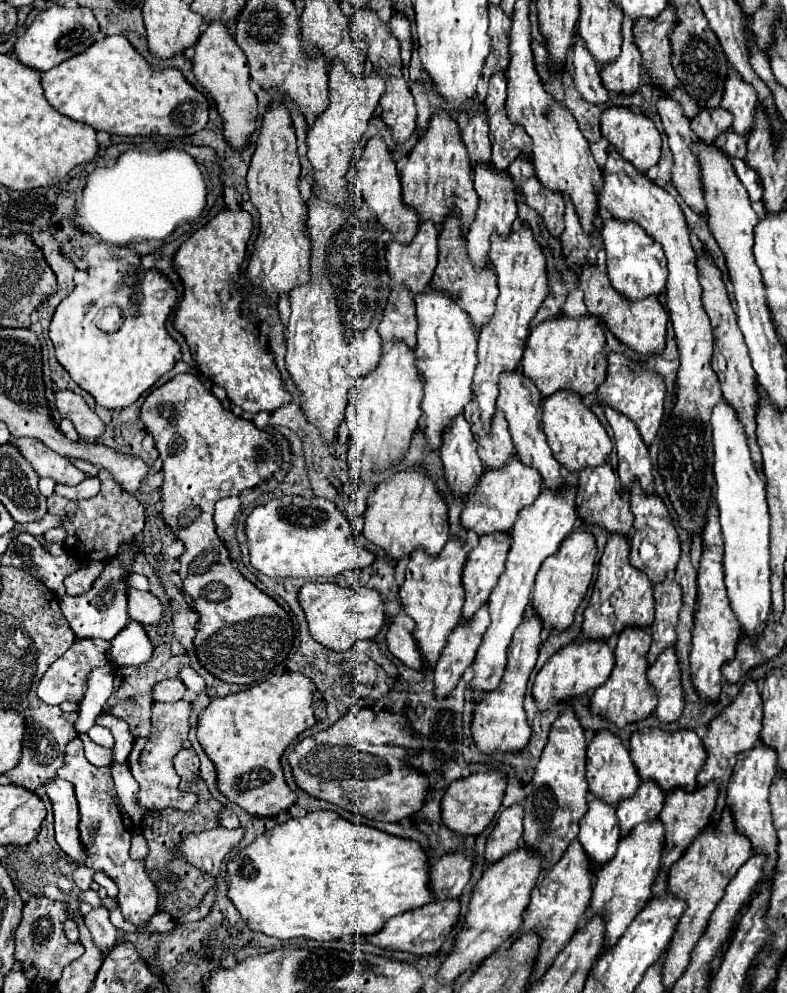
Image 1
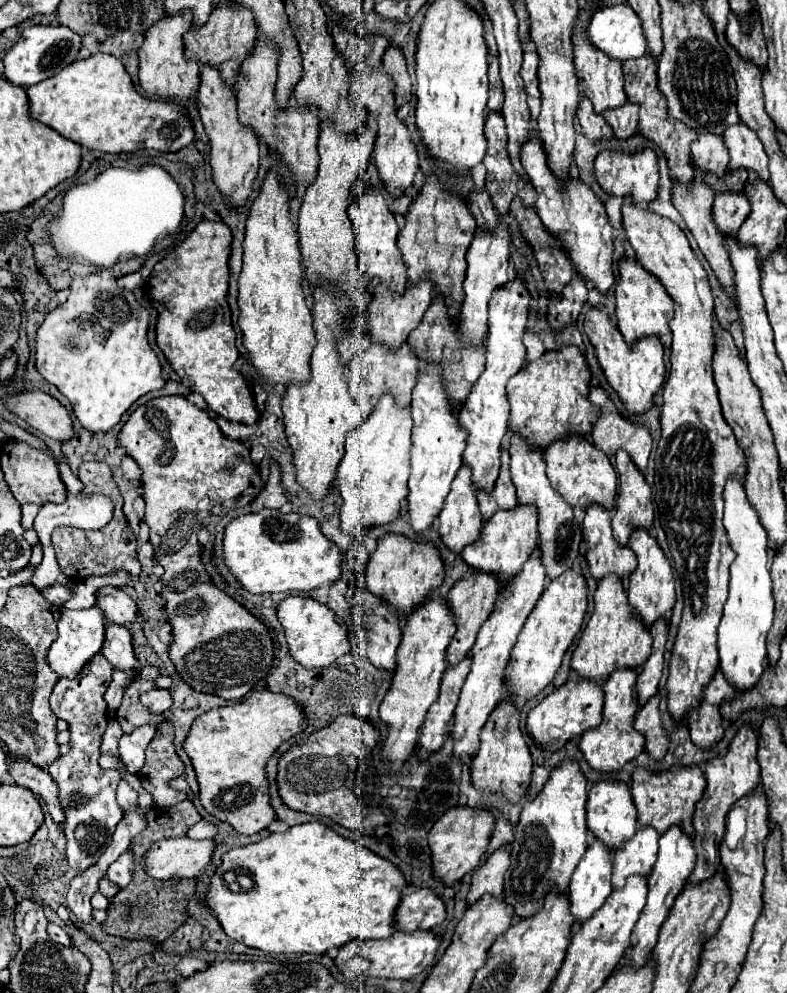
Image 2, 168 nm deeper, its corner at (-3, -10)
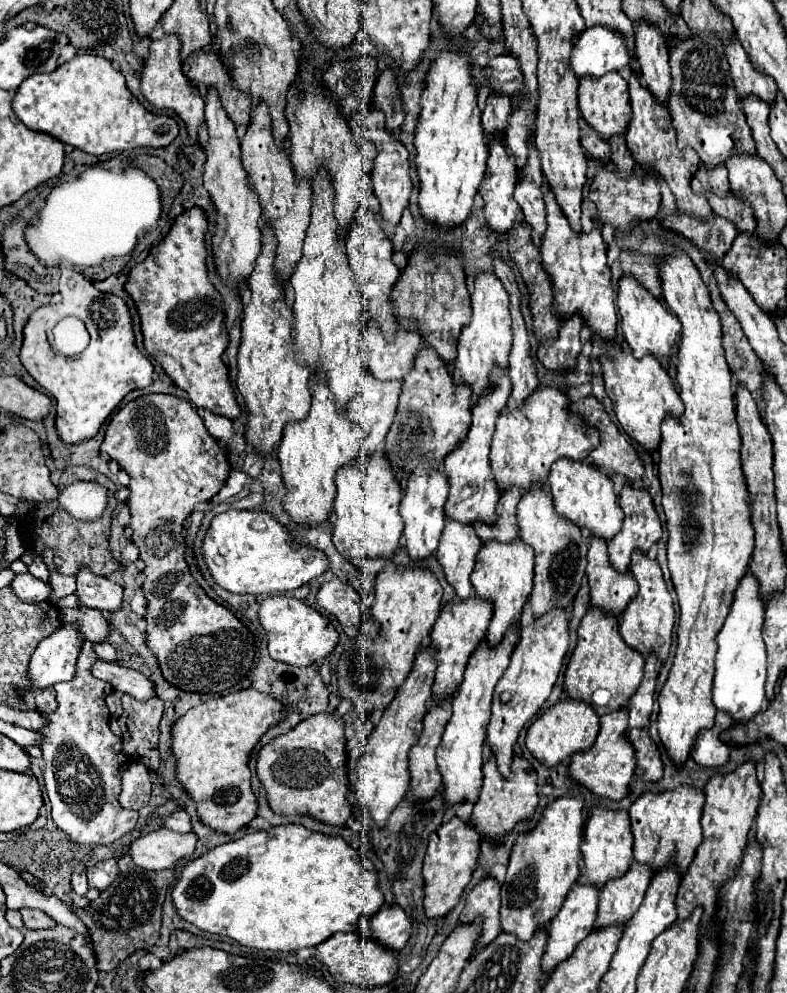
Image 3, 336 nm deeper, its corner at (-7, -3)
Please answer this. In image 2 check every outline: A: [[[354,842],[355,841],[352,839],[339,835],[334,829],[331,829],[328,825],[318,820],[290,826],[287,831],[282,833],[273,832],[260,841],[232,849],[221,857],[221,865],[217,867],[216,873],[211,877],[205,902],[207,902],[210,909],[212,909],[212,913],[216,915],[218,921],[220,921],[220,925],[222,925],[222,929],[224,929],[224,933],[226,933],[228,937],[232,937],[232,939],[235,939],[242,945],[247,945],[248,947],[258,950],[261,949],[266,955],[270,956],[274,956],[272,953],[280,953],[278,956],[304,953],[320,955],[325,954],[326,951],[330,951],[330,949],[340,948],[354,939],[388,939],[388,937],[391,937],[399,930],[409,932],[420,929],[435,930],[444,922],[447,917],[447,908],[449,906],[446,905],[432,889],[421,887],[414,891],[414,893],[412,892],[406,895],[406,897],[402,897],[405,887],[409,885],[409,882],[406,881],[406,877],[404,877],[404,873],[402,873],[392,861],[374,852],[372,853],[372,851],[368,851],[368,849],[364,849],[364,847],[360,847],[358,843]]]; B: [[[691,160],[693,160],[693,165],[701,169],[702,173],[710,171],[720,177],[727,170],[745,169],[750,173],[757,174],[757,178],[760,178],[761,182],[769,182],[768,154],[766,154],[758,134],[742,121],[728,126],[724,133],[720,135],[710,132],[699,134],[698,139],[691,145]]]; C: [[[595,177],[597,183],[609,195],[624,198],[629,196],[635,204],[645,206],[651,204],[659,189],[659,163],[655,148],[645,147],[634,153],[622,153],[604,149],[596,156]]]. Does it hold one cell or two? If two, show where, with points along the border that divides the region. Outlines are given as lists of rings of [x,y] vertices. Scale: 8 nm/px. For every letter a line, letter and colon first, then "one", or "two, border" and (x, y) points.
A: two, border (403, 898), (395, 908), (395, 922), (399, 929)
B: two, border (723, 133), (724, 144), (728, 151), (728, 169)
C: one

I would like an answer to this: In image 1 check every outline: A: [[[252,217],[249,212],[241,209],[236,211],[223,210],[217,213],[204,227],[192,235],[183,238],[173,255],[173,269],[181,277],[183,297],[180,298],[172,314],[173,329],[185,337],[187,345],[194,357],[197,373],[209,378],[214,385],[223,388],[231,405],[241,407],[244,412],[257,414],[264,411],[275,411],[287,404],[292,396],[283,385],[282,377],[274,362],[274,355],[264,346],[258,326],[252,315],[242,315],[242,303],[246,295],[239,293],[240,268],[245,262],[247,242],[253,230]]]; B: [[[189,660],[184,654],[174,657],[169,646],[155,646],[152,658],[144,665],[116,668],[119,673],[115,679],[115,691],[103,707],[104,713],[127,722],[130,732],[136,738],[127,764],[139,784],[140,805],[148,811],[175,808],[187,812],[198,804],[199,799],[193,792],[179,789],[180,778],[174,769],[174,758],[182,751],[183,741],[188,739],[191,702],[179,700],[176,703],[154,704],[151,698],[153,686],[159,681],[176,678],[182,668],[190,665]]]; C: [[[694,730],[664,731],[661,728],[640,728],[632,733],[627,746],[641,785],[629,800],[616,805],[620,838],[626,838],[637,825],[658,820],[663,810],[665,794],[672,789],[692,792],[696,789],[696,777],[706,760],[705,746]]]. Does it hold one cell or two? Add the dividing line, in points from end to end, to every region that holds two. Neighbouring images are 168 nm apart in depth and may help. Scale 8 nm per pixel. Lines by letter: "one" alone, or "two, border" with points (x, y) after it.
A: one
B: two, border (154, 704), (150, 710), (150, 732), (146, 736), (136, 739)
C: two, border (642, 782), (644, 780), (651, 780), (664, 794)

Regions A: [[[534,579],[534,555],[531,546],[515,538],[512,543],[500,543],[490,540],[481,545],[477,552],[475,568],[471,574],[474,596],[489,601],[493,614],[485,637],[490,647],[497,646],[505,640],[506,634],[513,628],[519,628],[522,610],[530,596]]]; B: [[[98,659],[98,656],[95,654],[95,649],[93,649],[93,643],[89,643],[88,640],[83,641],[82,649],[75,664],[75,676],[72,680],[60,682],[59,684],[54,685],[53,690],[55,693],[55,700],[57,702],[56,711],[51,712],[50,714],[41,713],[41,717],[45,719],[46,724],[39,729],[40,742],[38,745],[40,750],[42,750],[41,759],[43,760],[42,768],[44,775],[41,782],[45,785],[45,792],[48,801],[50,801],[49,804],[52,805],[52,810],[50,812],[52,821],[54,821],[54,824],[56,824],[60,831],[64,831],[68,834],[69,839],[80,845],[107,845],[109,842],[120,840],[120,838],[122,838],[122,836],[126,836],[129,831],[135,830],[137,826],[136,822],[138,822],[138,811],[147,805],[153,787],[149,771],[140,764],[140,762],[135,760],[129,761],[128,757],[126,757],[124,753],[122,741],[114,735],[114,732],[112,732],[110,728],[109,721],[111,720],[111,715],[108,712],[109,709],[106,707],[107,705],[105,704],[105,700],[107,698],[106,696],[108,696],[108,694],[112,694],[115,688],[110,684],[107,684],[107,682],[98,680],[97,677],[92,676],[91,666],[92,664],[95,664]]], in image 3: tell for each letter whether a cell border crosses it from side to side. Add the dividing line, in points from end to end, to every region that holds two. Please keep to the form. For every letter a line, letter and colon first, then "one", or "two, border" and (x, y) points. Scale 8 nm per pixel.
A: one
B: two, border (128, 760), (121, 773), (121, 789), (117, 795), (117, 801), (123, 807), (137, 811)

